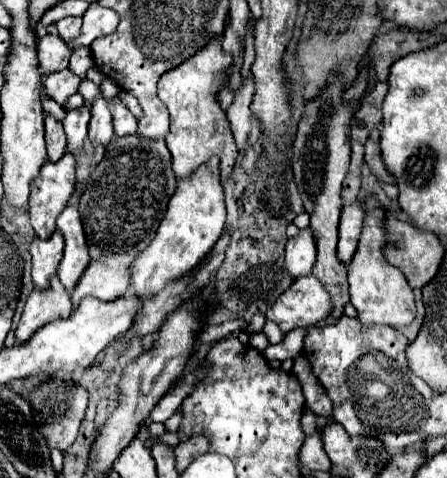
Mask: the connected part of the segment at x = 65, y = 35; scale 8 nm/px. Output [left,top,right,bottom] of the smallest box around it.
[55,17,81,41]

